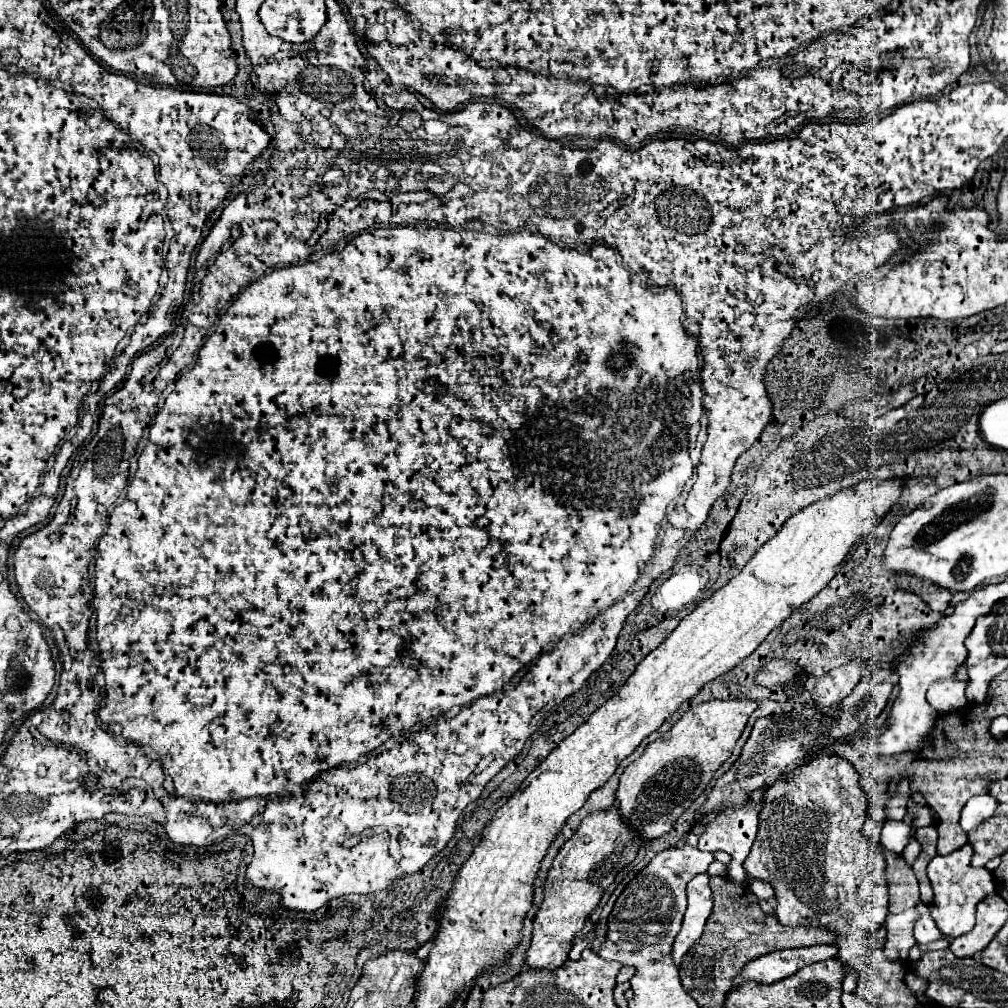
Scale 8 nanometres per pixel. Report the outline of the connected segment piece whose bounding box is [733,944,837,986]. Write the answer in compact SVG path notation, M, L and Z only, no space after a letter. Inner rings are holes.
M807 946L807 948L793 948L793 950L777 950L769 952L761 958L749 962L741 974L733 980L733 986L739 986L745 980L755 980L763 984L771 984L783 980L785 976L795 974L803 966L829 960L837 956L837 946Z

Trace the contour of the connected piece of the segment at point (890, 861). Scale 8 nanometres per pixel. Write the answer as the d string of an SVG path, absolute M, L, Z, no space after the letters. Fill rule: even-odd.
M882 849L887 862L889 878L889 912L903 912L917 904L919 882L901 855Z

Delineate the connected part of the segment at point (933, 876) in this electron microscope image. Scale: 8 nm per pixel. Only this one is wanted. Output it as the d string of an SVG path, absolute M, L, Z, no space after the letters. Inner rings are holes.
M965 844L947 856L935 856L927 866L927 874L931 880L933 892L935 892L935 900L929 906L931 916L937 924L937 928L949 938L957 938L957 936L973 930L977 904L995 892L993 874L983 866L979 866L979 868L971 866L971 858L973 858L973 846Z

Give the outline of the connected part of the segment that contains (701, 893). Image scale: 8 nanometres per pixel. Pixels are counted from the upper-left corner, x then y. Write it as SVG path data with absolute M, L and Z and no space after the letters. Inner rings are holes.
M697 874L687 884L687 898L689 906L683 918L683 928L675 938L673 949L670 954L672 961L679 966L683 956L689 952L689 948L701 938L703 926L707 916L711 914L713 900L711 900L711 888L709 888L709 874Z

